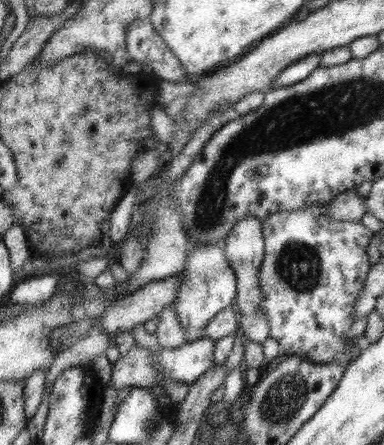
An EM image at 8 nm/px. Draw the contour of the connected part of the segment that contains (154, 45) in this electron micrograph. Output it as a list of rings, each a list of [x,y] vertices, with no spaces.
[[[148,18],[137,19],[127,25],[127,53],[130,61],[142,63],[158,81],[185,81],[187,71]]]

